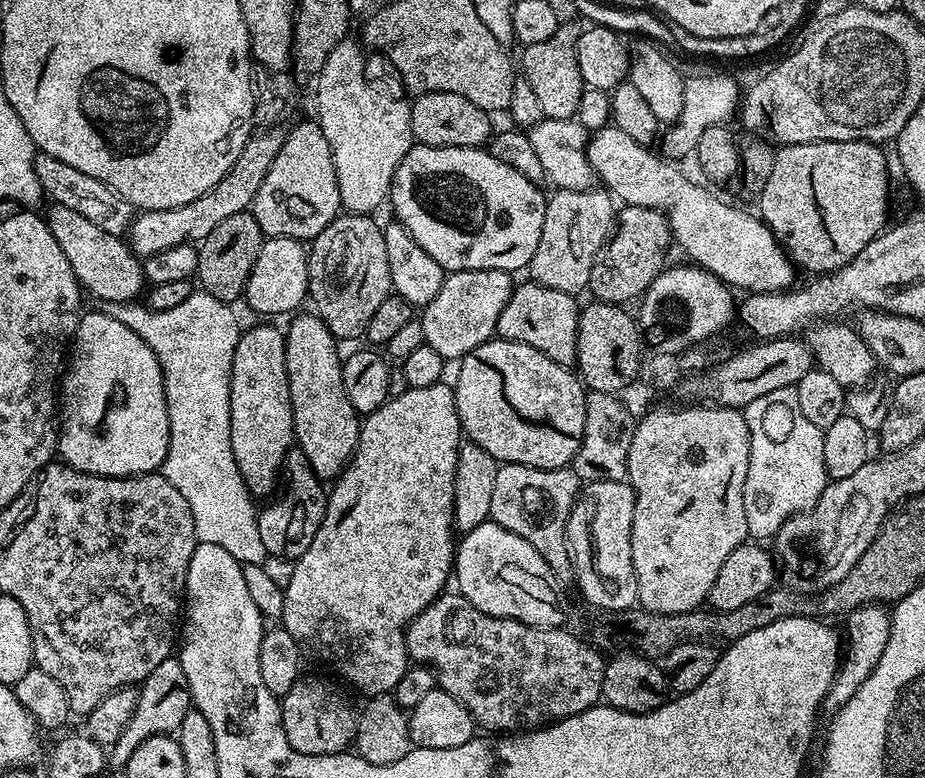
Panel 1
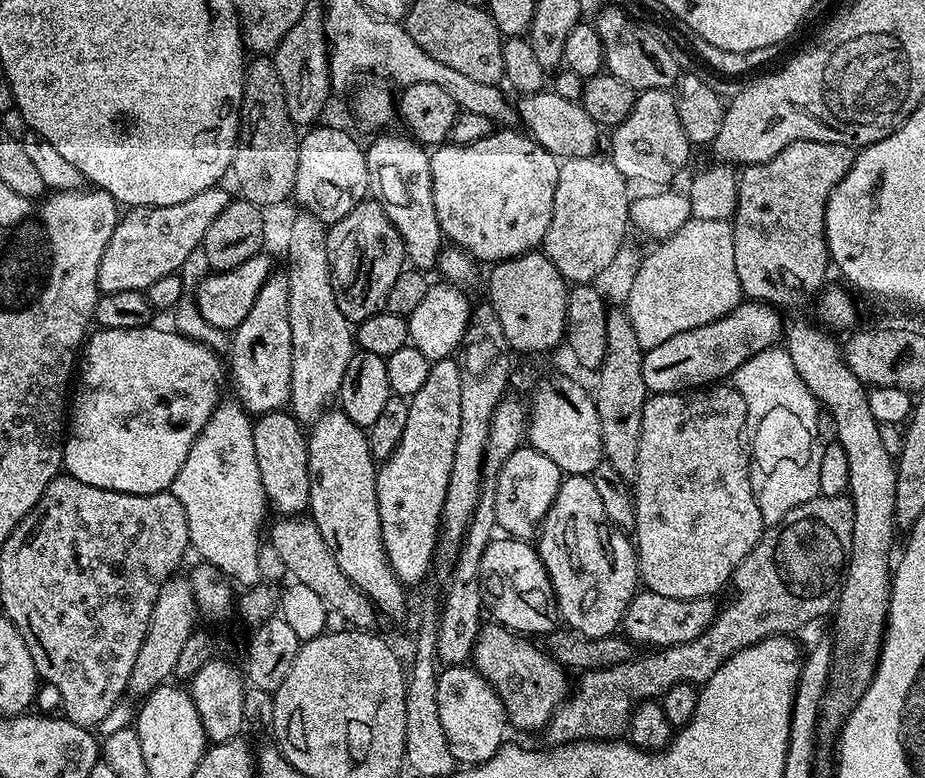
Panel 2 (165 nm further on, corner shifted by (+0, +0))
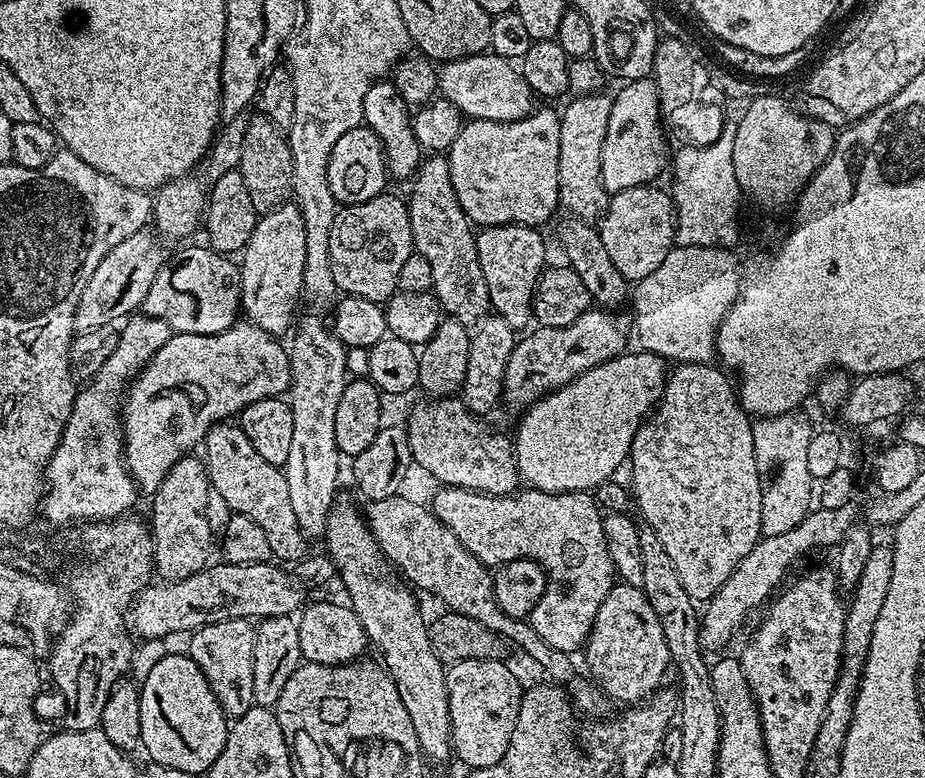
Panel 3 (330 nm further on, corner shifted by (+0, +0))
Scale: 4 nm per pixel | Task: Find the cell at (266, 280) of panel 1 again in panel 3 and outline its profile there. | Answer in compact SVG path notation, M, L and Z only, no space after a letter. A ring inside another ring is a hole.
M211 246L203 247L184 248L173 256L171 253L170 263L166 262L158 270L158 278L154 278L150 294L144 299L143 315L162 318L173 333L218 334L231 328L241 315L237 261L225 253L215 252Z

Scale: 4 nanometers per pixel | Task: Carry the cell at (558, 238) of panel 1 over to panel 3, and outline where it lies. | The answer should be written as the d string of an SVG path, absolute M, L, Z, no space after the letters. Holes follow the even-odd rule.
M601 90L589 96L578 96L569 99L564 112L559 113L560 133L558 134L558 190L560 191L561 209L571 214L577 220L595 221L604 215L608 207L609 192L602 182L602 142L606 142L606 125L610 122L610 106L612 96Z

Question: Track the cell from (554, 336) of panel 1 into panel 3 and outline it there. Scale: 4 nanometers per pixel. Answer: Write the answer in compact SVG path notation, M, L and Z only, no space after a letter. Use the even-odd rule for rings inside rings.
M494 224L476 232L478 263L482 265L482 275L486 278L486 290L490 290L491 311L506 318L506 322L517 330L527 329L527 324L533 323L532 303L540 277L546 271L544 240L540 232L539 227L527 224Z

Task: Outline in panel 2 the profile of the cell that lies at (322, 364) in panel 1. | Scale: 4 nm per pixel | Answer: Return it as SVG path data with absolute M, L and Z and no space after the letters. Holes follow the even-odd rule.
M339 410L323 412L315 424L311 425L308 437L308 465L310 466L310 502L308 512L310 519L316 523L326 546L330 546L330 554L334 554L334 562L342 566L342 574L366 594L366 598L381 617L389 616L392 620L400 620L408 612L408 596L406 586L396 575L388 561L384 549L384 535L380 521L380 507L376 493L377 461L372 458L368 445L368 434L346 414Z

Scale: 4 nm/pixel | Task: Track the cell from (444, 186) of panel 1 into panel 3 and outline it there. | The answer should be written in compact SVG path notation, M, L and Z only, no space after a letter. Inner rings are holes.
M544 108L533 111L531 116L515 120L514 122L494 122L493 120L469 119L464 125L464 129L454 138L451 148L446 155L448 164L451 166L451 178L454 188L458 194L458 202L462 210L467 214L468 219L476 226L491 226L494 224L527 224L529 226L544 226L544 223L552 216L552 211L557 211L560 203L560 191L558 190L558 134L560 133L559 115L550 109Z

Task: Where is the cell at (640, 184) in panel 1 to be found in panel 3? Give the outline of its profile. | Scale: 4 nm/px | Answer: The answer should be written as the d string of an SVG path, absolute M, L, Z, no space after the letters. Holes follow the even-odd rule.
M481 54L478 56L467 56L461 60L449 60L439 69L440 87L439 95L445 100L454 102L458 110L463 112L465 117L474 120L493 120L494 122L514 122L527 116L534 111L534 94L530 86L525 82L519 67L513 61L504 60L501 56Z

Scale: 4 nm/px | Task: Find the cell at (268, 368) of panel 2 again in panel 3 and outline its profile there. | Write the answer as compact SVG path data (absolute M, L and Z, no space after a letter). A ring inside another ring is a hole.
M295 203L283 204L257 219L254 234L250 234L250 242L246 242L239 257L238 267L243 315L266 334L283 337L283 332L293 327L296 303L299 305L302 300L306 270L306 226Z

